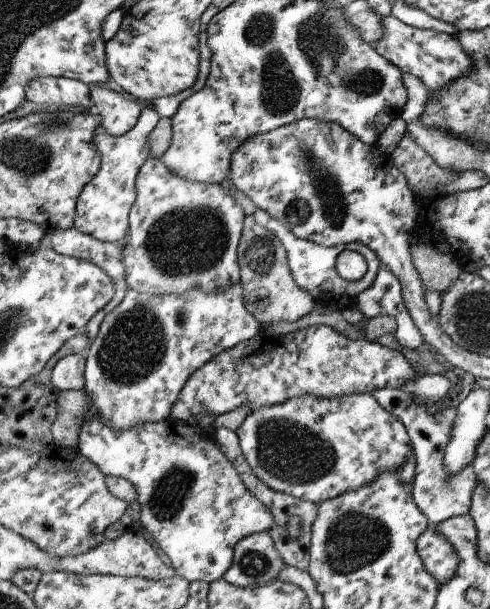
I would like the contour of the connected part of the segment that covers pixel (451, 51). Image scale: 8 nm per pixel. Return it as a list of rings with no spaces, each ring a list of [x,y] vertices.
[[[382,17],[382,38],[373,44],[378,54],[389,59],[398,66],[402,73],[414,74],[428,88],[429,98],[434,98],[444,86],[454,82],[456,78],[466,77],[472,70],[470,55],[462,50],[457,37],[430,29],[420,29],[410,26],[396,17]]]

